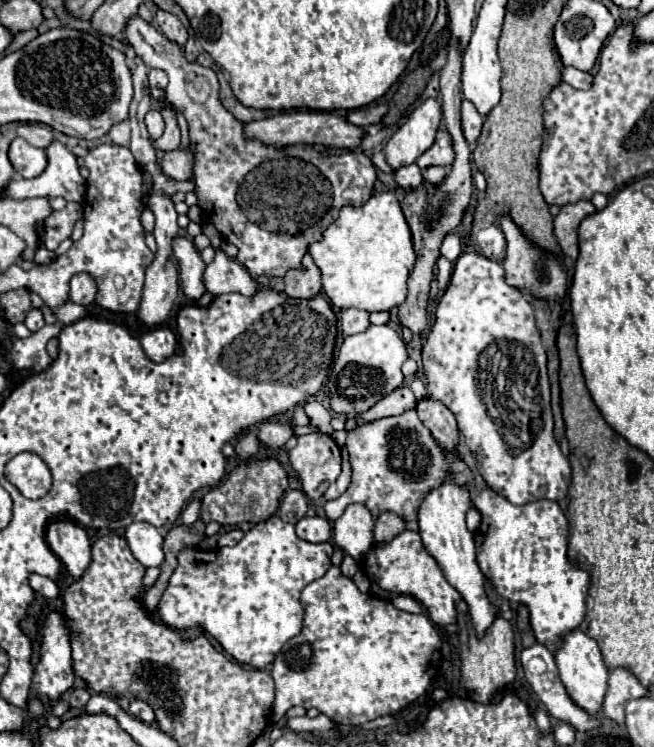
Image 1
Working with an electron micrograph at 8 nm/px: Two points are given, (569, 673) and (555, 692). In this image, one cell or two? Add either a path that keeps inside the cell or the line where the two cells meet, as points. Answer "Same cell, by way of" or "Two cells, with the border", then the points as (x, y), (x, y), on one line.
Two cells, with the border (554, 652), (560, 680), (562, 680), (562, 684), (566, 687), (568, 696), (570, 696), (576, 706), (580, 706), (582, 710), (586, 710), (589, 714)

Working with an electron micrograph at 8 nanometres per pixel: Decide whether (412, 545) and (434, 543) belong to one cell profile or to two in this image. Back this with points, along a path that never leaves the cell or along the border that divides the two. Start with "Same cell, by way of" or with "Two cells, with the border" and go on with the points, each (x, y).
Two cells, with the border (419, 532), (424, 548), (434, 557), (438, 566), (442, 569), (446, 580), (461, 594), (461, 599)

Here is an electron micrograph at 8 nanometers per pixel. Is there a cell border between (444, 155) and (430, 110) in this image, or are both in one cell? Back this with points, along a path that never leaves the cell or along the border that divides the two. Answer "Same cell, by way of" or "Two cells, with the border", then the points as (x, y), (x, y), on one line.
Two cells, with the border (416, 163), (416, 160), (418, 160), (418, 158), (422, 156), (424, 152), (426, 152), (426, 150), (429, 150), (434, 145), (438, 130), (442, 127)

